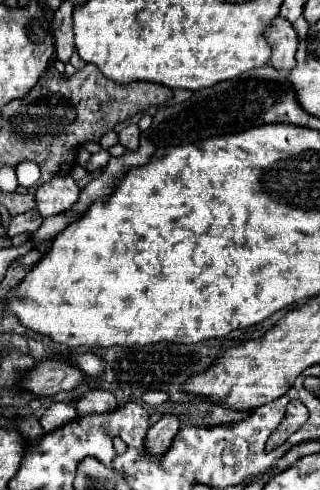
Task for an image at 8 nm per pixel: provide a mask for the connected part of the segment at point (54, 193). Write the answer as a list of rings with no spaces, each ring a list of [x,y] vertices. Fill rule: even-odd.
[[[55,177],[49,183],[37,187],[35,191],[35,209],[39,215],[51,217],[59,215],[61,211],[71,209],[71,205],[77,201],[81,189],[71,177]]]

